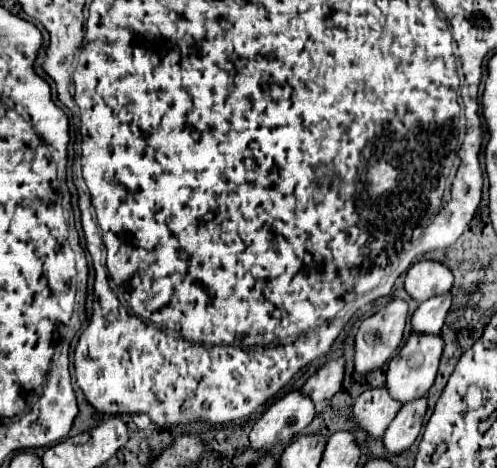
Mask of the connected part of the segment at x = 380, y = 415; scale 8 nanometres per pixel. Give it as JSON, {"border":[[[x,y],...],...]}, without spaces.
{"border":[[[378,386],[378,388],[368,388],[364,394],[358,396],[358,400],[354,402],[352,414],[354,414],[356,422],[370,436],[382,436],[400,408],[402,408],[402,404],[396,402],[388,394],[388,388]]]}

